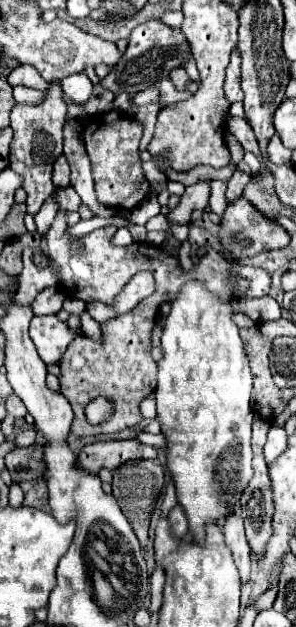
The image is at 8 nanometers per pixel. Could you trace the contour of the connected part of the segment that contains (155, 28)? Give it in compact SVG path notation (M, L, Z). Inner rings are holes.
M146 21L132 31L124 57L100 81L100 87L114 95L118 95L118 93L134 95L138 91L154 87L154 85L158 85L158 81L162 77L168 77L170 69L174 69L182 63L182 51L186 47L188 47L188 41L186 41L186 37L182 37L180 29L166 27L160 21Z

